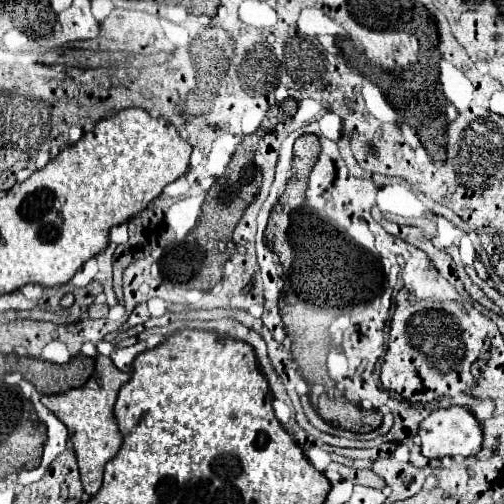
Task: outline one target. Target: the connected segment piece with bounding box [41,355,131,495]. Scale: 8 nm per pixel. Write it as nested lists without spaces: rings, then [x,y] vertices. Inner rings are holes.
[[[97,355],[95,357],[95,373],[93,377],[77,389],[71,389],[61,395],[43,395],[41,403],[51,409],[67,427],[69,431],[69,441],[73,443],[77,461],[79,461],[79,473],[81,473],[81,483],[87,495],[95,495],[101,487],[103,479],[103,467],[109,459],[113,459],[121,447],[121,433],[117,429],[117,421],[113,415],[113,405],[117,399],[117,393],[121,385],[129,381],[129,373],[123,373],[111,365],[109,357]]]

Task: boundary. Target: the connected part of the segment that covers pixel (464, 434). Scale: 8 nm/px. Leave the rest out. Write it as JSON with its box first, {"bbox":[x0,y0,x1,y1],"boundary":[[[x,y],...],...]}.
{"bbox":[419,407,481,459],"boundary":[[[449,407],[437,409],[429,417],[425,417],[419,425],[419,439],[421,439],[421,453],[427,459],[441,459],[441,457],[471,457],[481,451],[481,427],[471,411],[465,407]]]}

